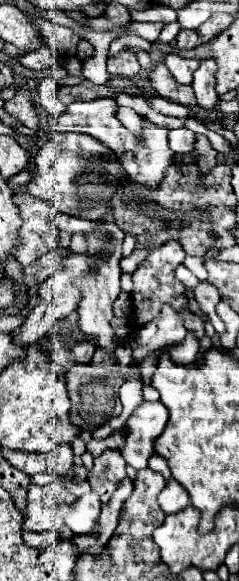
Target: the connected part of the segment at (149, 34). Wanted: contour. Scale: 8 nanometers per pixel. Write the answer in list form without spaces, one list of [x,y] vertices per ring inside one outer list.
[[[132,22],[121,35],[137,35],[137,37],[143,37],[147,41],[157,41],[161,29],[163,29],[163,23]]]

